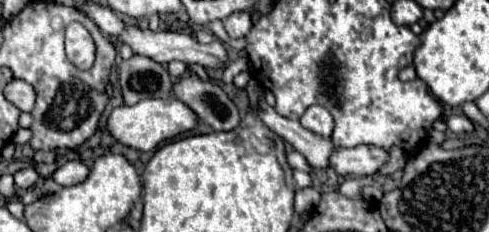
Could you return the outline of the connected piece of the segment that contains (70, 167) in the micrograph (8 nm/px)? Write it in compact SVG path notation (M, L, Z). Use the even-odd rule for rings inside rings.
M68 161L60 169L56 169L54 175L52 175L52 179L58 185L64 185L64 187L82 183L86 177L88 177L88 169L86 169L86 165L82 161Z

